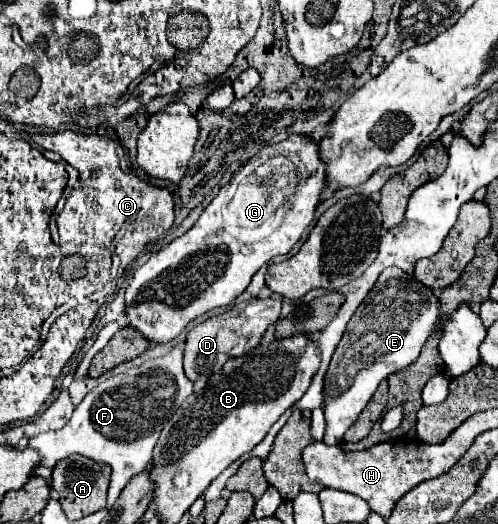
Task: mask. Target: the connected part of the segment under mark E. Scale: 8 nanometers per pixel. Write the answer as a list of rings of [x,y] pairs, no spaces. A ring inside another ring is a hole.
[[[387,268],[375,282],[373,290],[367,294],[365,302],[357,308],[357,314],[349,320],[349,326],[331,358],[329,372],[325,376],[325,420],[327,430],[323,442],[329,446],[341,444],[345,430],[357,420],[357,416],[363,412],[371,396],[375,394],[381,380],[385,380],[389,374],[409,366],[423,348],[425,340],[433,332],[433,328],[439,322],[439,302],[433,290],[425,288],[421,282],[417,282],[413,276],[405,274],[399,268]]]

